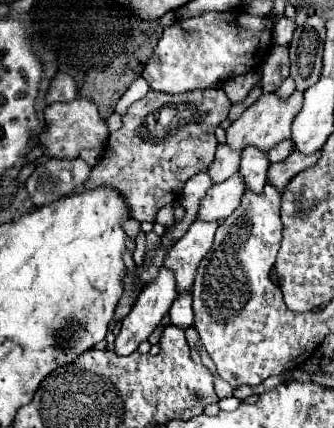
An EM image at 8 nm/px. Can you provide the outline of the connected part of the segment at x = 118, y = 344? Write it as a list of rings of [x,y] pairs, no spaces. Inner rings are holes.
[[[161,266],[155,282],[147,284],[147,286],[141,290],[141,294],[139,294],[137,302],[133,304],[131,312],[127,314],[127,318],[123,318],[121,330],[119,330],[117,338],[115,338],[115,352],[117,352],[117,354],[133,354],[133,352],[137,350],[137,346],[139,346],[143,340],[147,340],[147,338],[151,336],[151,332],[161,324],[163,316],[169,312],[169,308],[171,308],[171,304],[175,302],[177,296],[179,296],[179,294],[177,294],[177,282],[175,282],[173,270],[167,268],[167,266]]]

